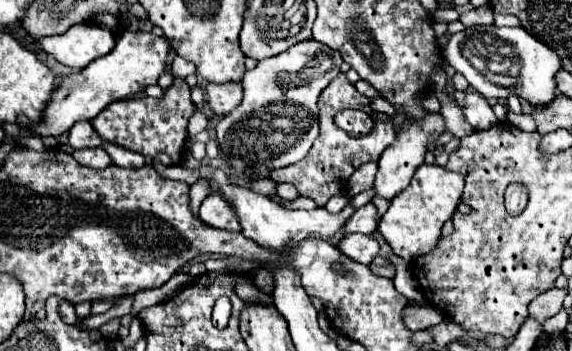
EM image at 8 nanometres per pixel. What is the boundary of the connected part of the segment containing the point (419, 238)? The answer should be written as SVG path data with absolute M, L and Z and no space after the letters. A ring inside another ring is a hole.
M423 163L415 171L409 187L403 189L399 195L395 195L395 199L391 199L391 205L379 219L377 229L395 255L399 255L405 261L413 261L415 257L429 253L437 245L445 221L451 219L461 201L461 193L463 193L463 177L459 173L447 171L445 167L439 167L435 163L433 165Z

